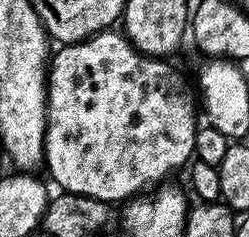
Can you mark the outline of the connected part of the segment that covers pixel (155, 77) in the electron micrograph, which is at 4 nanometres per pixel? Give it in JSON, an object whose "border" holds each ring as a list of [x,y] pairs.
{"border":[[[117,31],[95,33],[86,41],[62,44],[58,48],[61,50],[52,54],[45,103],[43,165],[46,170],[49,168],[58,190],[125,203],[160,186],[168,178],[165,176],[180,165],[190,164],[199,128],[199,109],[194,94],[193,97],[189,94],[184,75],[172,69],[168,60],[141,53],[124,32],[113,32]]]}

